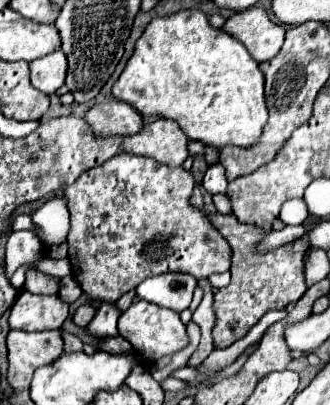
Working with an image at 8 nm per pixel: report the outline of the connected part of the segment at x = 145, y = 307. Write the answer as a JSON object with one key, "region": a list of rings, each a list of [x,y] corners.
{"region":[[[135,300],[129,306],[129,310],[125,310],[121,314],[121,318],[119,318],[119,334],[133,344],[135,354],[147,366],[153,366],[159,358],[163,358],[167,354],[175,354],[175,352],[183,350],[189,344],[185,324],[181,322],[179,312],[163,308],[163,306],[155,306],[155,304],[145,302],[145,300]]]}

